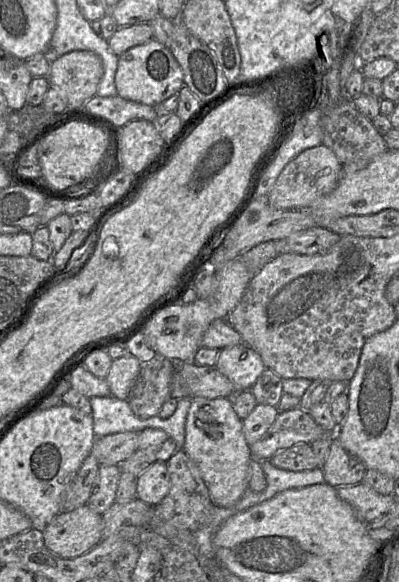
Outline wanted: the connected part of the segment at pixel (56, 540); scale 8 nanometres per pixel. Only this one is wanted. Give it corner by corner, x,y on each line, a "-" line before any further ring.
85,504
69,512
58,513
43,530
44,544
61,558
75,558
85,554
101,541
103,528
102,516

